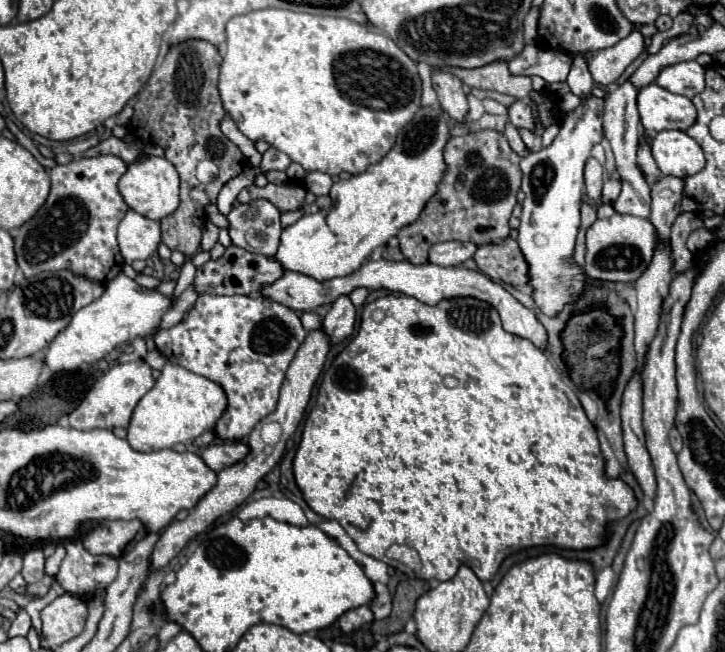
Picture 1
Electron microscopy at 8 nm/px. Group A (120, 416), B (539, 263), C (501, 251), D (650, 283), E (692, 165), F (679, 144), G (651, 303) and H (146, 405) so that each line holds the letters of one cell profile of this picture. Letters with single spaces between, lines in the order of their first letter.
A
B
C
D G
E F
H

